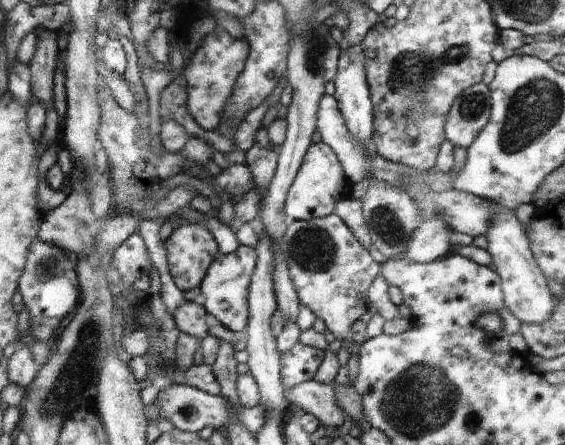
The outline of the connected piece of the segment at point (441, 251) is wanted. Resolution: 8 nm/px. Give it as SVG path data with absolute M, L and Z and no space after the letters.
M441 217L424 219L412 233L405 259L413 263L429 263L447 255L453 229Z

